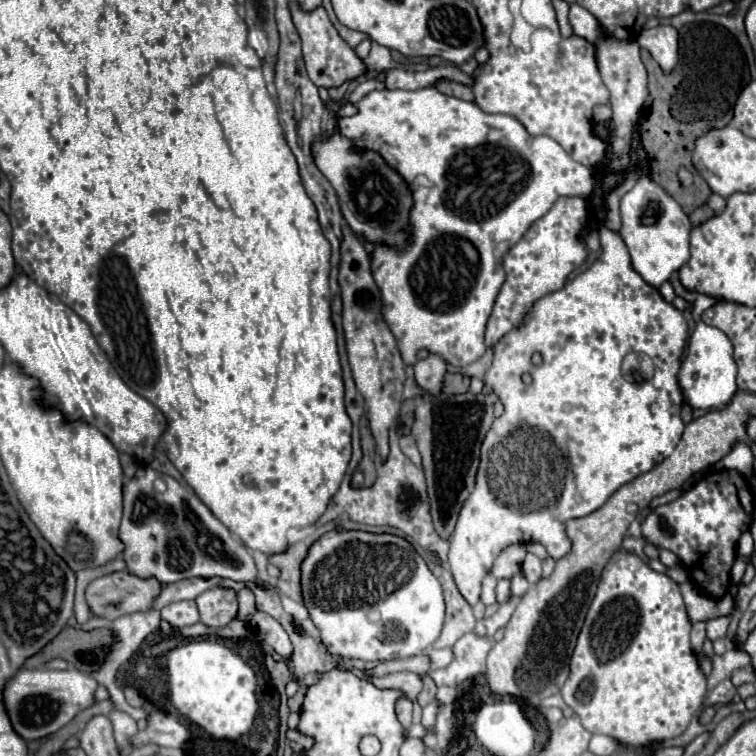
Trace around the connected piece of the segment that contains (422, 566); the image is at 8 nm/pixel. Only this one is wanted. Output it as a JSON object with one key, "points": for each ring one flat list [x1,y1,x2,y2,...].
{"points":[[330,531,312,543,300,571,304,605,332,657,362,661,412,657,440,635,444,623,440,581,402,537]]}

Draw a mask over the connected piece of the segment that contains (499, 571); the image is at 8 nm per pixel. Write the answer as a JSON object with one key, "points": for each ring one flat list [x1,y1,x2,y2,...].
{"points":[[516,543,516,545,510,545,506,547,498,559,494,561,492,565,492,575,496,579,510,579,512,575,520,573,520,563,524,561,524,555,526,555,526,547,524,543]]}

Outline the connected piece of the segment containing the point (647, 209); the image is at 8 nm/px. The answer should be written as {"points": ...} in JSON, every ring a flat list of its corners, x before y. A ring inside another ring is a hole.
{"points":[[640,179,620,201,620,215,622,227,620,237,628,247,632,267,642,275,642,279,652,285,660,287,668,277,678,271,690,257,688,241,690,241,690,219,682,211,682,207,652,179]]}

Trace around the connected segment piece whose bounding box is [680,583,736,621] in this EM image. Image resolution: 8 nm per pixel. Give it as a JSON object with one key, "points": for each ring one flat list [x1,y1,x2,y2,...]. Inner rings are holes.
{"points":[[690,583,680,585,680,591,690,621,710,621,720,615,730,615,736,607,736,601,730,595,724,595,724,599,708,599,708,595]]}

